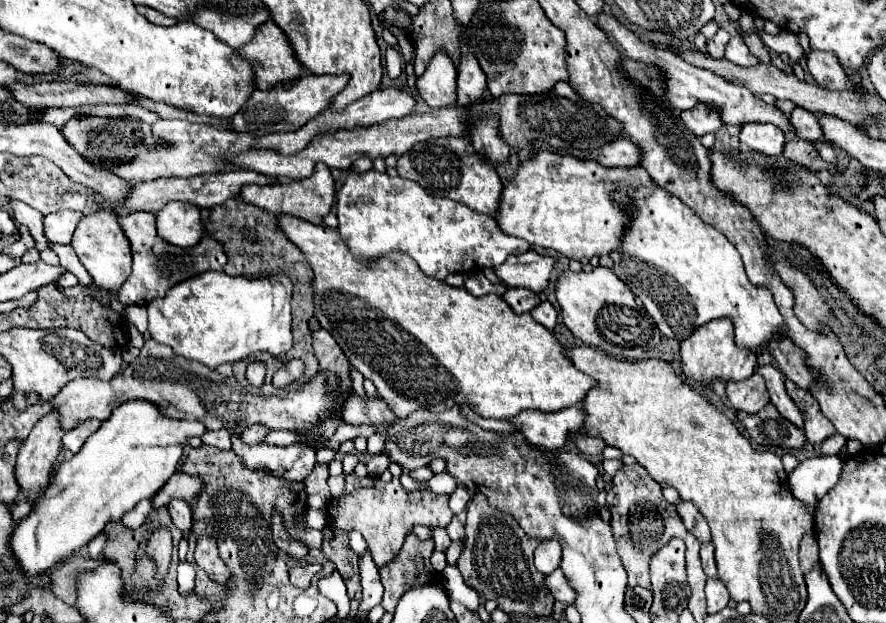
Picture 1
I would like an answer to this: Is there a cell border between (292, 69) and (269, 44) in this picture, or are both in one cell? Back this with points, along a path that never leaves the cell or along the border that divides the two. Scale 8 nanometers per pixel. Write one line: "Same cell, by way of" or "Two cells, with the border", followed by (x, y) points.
Same cell, by way of (274, 46)

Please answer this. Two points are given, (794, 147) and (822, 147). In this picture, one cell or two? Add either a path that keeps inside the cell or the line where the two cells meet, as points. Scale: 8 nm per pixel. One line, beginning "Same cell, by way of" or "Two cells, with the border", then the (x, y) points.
Two cells, with the border (815, 143), (815, 148), (817, 149), (819, 156), (821, 156), (821, 158), (825, 160), (825, 162), (830, 162), (832, 165), (835, 166)

